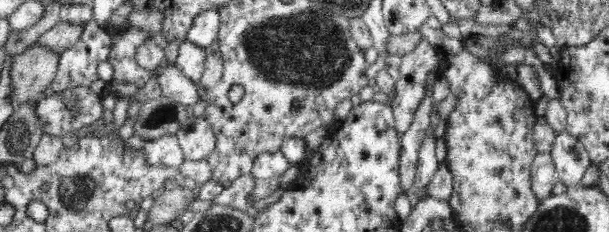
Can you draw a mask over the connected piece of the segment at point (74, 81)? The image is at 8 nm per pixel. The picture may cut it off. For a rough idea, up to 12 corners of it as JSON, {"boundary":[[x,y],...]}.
{"boundary":[[89,22],[60,54],[51,88],[90,86],[106,60],[109,33]]}

